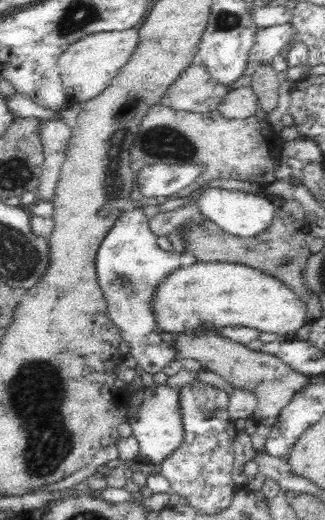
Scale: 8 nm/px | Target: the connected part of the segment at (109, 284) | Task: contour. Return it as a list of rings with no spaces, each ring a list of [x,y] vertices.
[[[143,209],[128,210],[113,225],[113,228],[107,233],[105,240],[101,243],[97,251],[95,267],[97,270],[97,279],[99,287],[108,306],[108,315],[112,322],[120,329],[122,340],[130,345],[130,353],[135,357],[137,363],[143,367],[143,371],[152,375],[163,371],[164,367],[170,361],[177,357],[175,350],[175,334],[163,331],[155,320],[153,297],[157,287],[175,271],[181,267],[181,256],[175,251],[163,251],[156,243],[158,237],[149,229],[151,218],[147,217]]]

